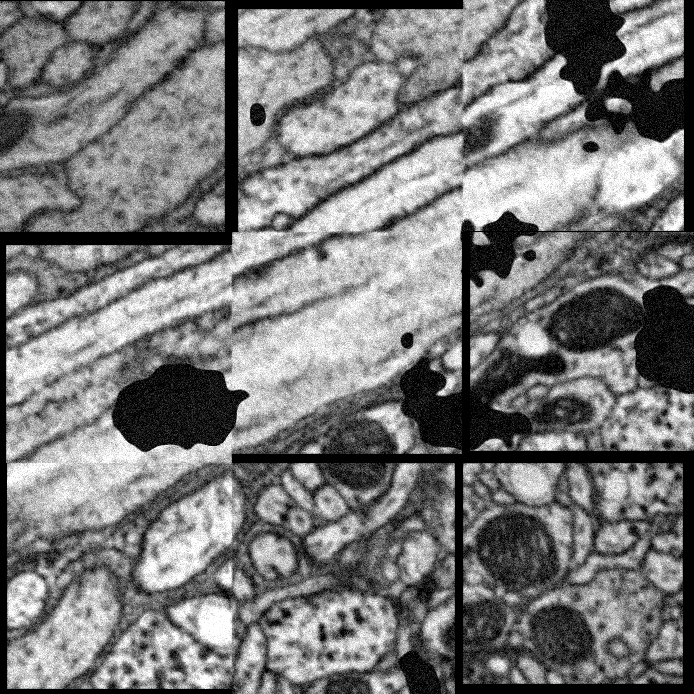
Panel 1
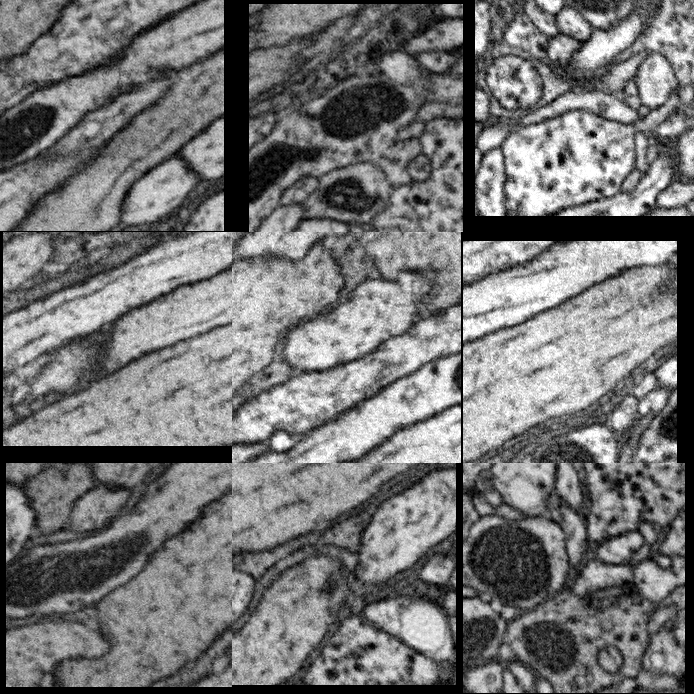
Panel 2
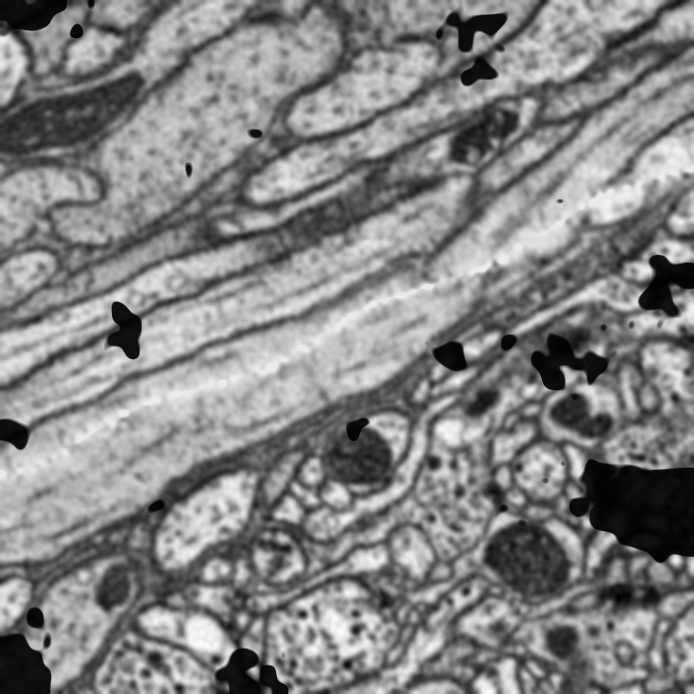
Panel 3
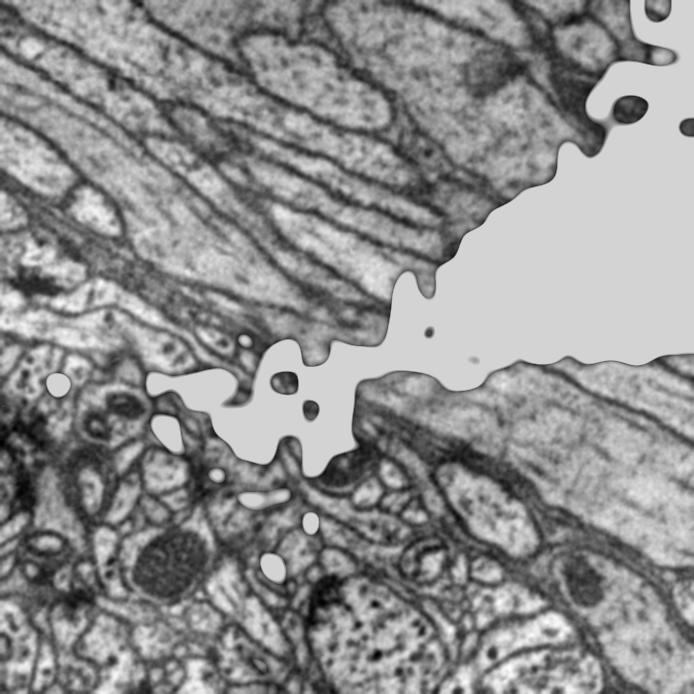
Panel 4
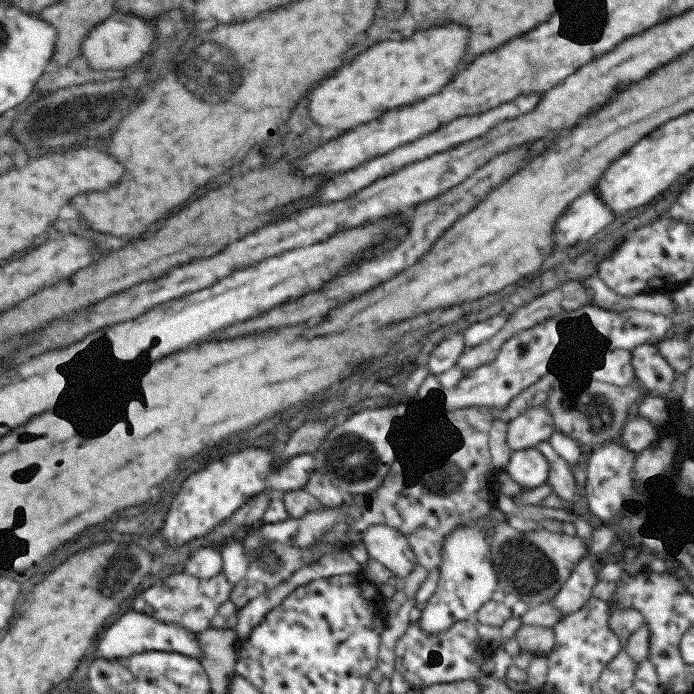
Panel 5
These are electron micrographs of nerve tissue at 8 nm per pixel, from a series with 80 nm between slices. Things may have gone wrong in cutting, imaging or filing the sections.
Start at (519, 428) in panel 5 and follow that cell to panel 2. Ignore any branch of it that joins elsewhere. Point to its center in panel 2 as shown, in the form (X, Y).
(275, 227)

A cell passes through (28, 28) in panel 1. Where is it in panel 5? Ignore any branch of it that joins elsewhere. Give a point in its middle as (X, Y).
(73, 18)

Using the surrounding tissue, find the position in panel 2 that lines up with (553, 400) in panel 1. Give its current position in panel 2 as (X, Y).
(323, 189)

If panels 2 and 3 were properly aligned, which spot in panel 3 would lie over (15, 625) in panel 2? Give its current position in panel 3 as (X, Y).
(3, 173)

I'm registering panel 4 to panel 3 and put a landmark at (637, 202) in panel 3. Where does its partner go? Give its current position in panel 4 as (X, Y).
(62, 208)

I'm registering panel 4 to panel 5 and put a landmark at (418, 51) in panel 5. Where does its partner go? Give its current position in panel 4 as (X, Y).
(275, 51)

